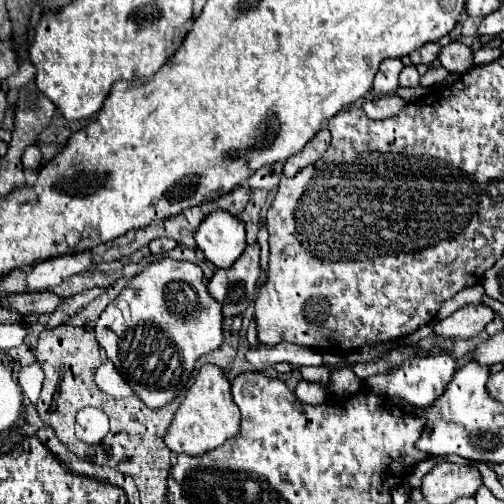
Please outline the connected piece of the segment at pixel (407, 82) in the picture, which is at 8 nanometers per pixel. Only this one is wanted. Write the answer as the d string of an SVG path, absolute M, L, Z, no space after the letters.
M406 66L400 74L400 86L418 86L420 74L416 72L416 66Z

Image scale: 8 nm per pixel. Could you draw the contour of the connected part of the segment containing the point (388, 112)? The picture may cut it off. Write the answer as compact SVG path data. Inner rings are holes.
M390 94L390 96L380 96L376 100L370 100L364 104L364 112L368 114L368 118L372 120L382 120L382 118L390 118L396 116L398 112L402 112L408 106L406 100Z

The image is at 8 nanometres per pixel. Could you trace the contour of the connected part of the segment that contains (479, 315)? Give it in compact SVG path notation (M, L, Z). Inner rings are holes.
M466 304L456 310L452 316L434 324L434 332L444 338L474 338L478 332L486 328L488 322L494 320L494 312L490 312L484 304Z

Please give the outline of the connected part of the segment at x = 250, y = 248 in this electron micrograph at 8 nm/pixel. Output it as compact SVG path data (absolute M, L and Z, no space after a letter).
M248 244L230 270L218 270L208 282L208 292L222 304L224 316L238 316L250 304L260 280L260 244Z

